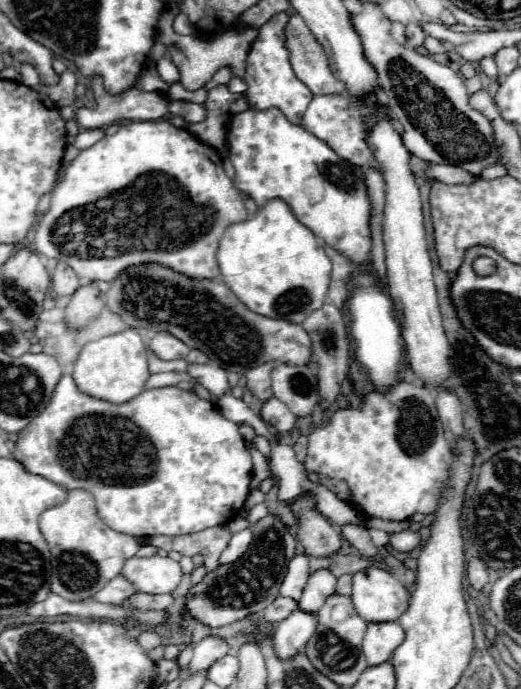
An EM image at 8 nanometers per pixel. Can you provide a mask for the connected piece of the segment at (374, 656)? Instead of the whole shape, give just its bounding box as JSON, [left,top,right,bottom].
[363,622,405,666]

